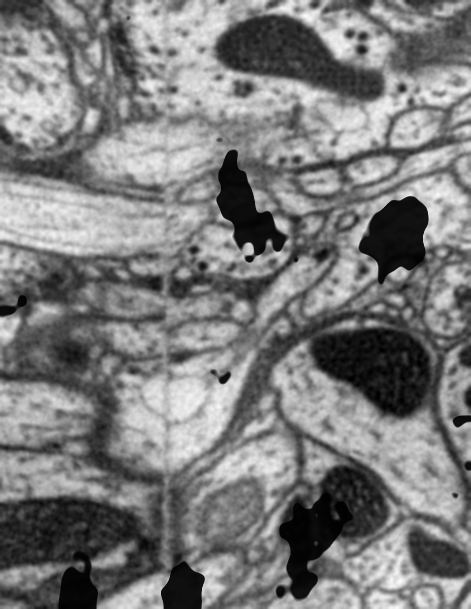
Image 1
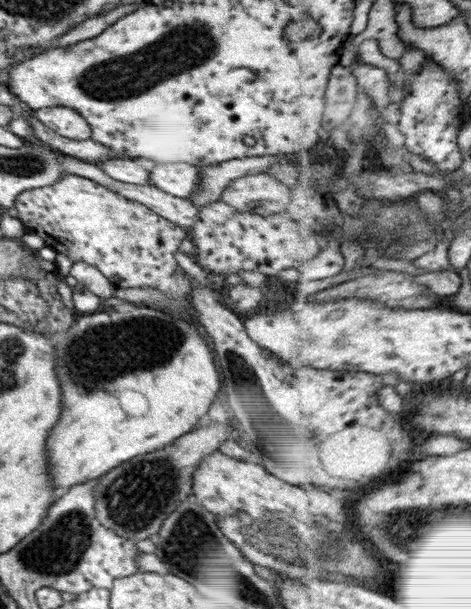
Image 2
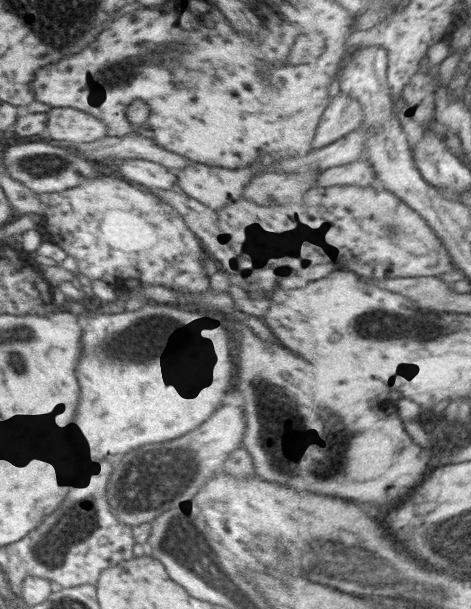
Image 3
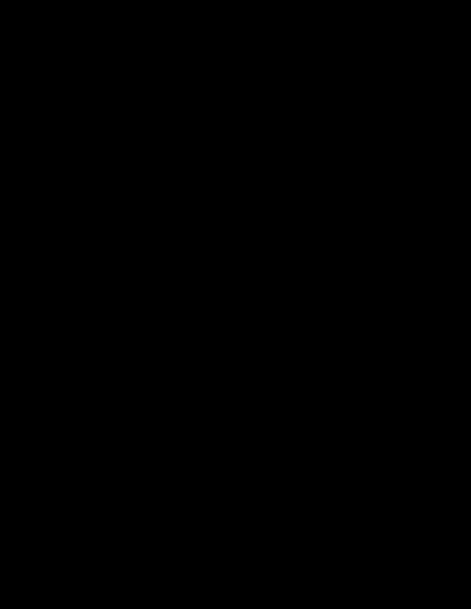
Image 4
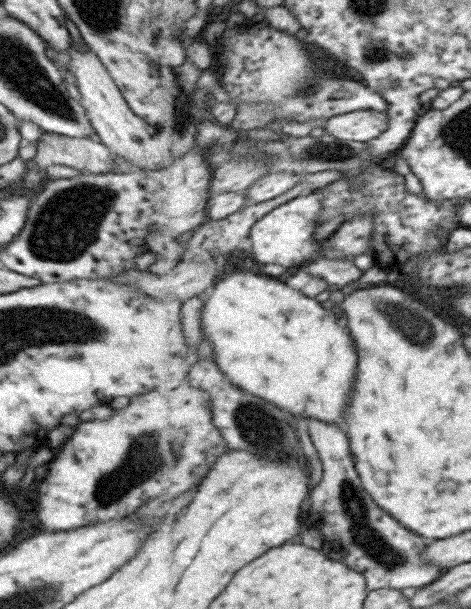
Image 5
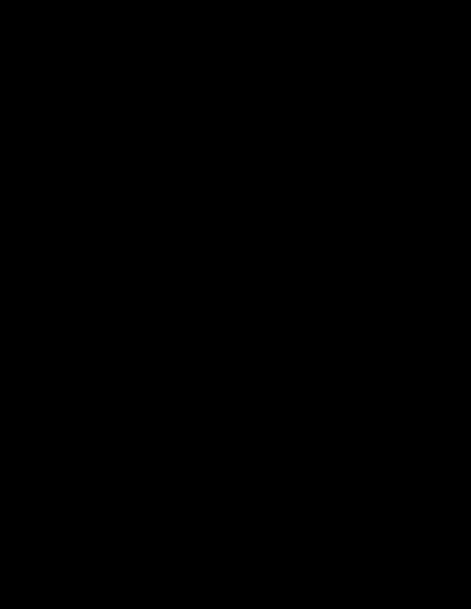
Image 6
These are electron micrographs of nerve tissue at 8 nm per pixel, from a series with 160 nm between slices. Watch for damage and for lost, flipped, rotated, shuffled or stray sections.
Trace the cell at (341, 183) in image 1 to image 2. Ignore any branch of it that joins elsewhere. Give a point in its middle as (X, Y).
(179, 180)

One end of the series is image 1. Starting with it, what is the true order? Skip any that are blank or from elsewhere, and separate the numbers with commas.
1, 2, 3, 5

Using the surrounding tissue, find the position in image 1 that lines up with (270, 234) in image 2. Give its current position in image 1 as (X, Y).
(201, 235)

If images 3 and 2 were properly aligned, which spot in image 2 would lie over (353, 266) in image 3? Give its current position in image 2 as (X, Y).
(357, 264)

